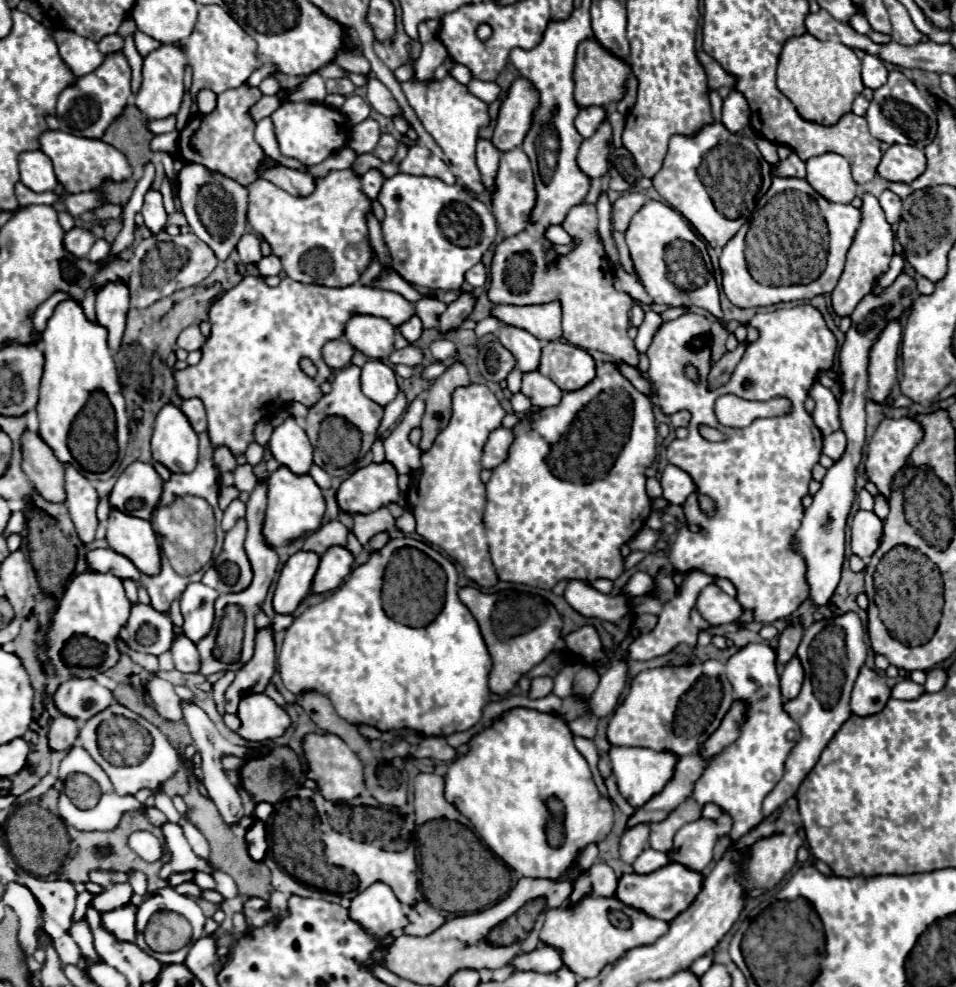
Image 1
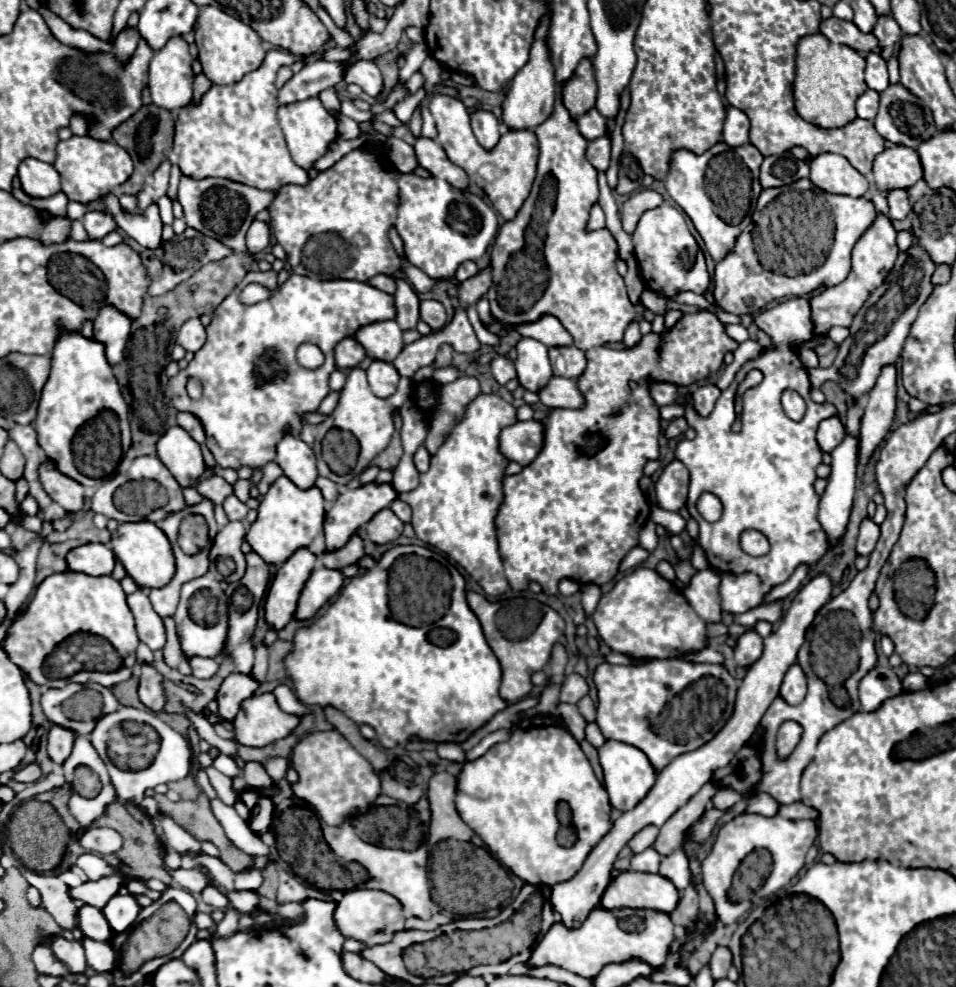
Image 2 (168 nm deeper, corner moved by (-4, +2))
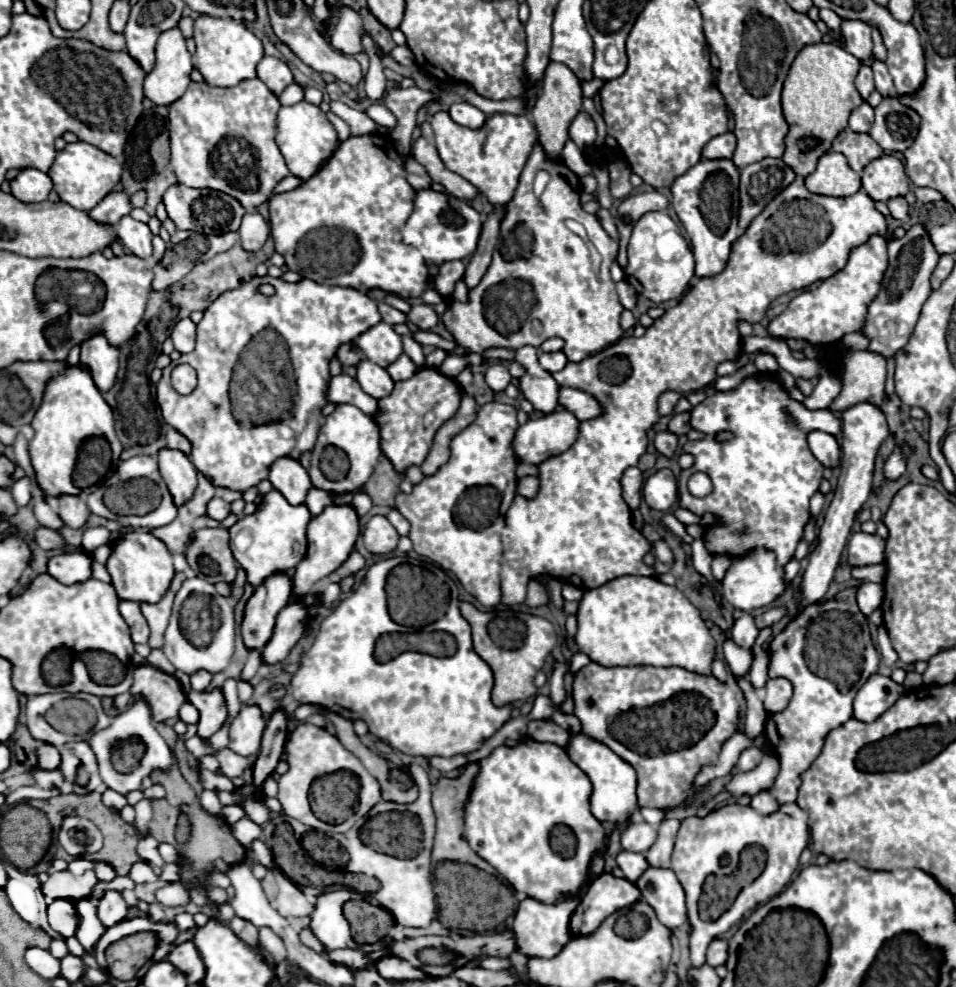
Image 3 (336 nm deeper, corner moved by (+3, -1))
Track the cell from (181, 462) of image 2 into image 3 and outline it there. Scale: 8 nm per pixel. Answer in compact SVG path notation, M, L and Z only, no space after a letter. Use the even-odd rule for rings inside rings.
M163 448L157 456L163 480L173 496L175 506L183 506L193 498L197 488L197 470L183 452Z

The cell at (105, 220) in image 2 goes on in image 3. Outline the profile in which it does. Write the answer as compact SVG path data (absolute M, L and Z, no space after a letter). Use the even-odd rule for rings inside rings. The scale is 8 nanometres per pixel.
M123 190L119 192L111 192L107 194L89 214L93 216L93 220L103 222L103 224L117 224L123 216L127 216L133 210L131 204L131 196Z

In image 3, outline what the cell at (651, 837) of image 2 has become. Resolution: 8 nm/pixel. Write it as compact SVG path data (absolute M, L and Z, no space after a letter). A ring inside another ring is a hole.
M633 820L621 834L621 846L623 850L643 854L653 846L655 838L657 838L657 830L651 824L643 820Z

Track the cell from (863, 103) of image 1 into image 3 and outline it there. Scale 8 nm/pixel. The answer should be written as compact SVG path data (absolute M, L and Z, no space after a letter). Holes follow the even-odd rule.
M863 102L857 110L851 112L849 128L853 132L869 132L871 124L873 124L873 108L867 102Z

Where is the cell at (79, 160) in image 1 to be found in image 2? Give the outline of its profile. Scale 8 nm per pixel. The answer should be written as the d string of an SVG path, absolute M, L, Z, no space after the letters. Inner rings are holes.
M76 135L58 143L54 167L60 173L62 191L68 195L70 201L78 203L98 201L114 187L122 185L134 171L132 157L128 155L126 149L122 149L114 141L98 141L94 137L76 137Z

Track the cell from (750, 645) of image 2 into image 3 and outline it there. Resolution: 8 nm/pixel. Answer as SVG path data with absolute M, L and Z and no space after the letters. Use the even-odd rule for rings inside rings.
M741 614L741 616L735 620L733 628L731 628L731 638L733 638L733 642L739 644L739 646L743 646L743 648L751 648L757 636L759 636L759 628L755 626L753 616L751 616L751 614Z

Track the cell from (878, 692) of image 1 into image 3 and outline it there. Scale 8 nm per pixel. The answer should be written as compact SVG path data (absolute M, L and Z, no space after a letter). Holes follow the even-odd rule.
M873 674L857 692L853 710L855 718L861 722L873 722L877 720L887 708L891 708L901 696L905 694L905 688L893 682L887 676Z

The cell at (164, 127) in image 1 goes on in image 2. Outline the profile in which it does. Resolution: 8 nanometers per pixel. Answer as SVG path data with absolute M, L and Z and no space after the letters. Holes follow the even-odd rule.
M196 75L196 79L194 79L194 97L192 97L192 101L194 103L200 103L200 99L202 99L202 95L208 91L212 87L212 83L206 79L206 75Z

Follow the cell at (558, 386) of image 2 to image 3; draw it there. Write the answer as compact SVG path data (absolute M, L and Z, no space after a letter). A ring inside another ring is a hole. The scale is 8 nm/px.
M561 388L559 404L569 412L573 412L579 420L591 420L603 414L603 408L597 402L597 398L577 388Z

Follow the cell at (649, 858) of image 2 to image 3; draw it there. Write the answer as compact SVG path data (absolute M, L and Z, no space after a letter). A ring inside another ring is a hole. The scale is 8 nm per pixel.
M623 850L617 856L617 866L623 870L623 874L625 874L625 878L629 882L635 882L641 876L641 872L645 872L645 868L649 868L649 864L647 864L643 854L627 852L627 850Z

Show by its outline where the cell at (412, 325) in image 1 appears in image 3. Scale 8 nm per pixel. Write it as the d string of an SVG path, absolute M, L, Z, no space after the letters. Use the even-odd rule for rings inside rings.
M379 302L379 312L381 312L383 322L387 322L387 324L391 324L391 326L393 326L393 324L403 324L403 322L407 322L407 316L405 316L403 312L391 308L391 306L385 304L385 302Z

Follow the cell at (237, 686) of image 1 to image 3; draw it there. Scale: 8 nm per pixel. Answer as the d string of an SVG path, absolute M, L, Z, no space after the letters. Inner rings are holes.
M191 690L187 694L187 700L199 710L199 720L197 720L197 736L207 740L213 732L221 728L221 724L227 718L227 706L221 690L205 690L205 692L195 692Z

